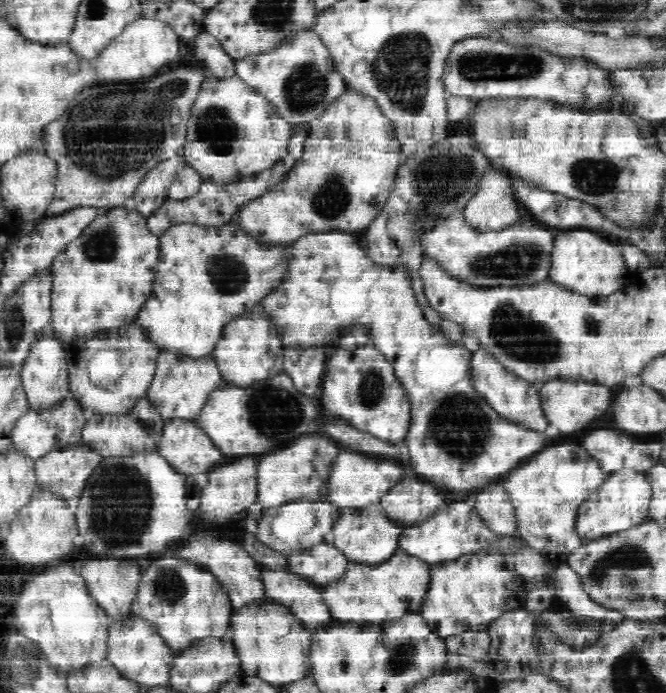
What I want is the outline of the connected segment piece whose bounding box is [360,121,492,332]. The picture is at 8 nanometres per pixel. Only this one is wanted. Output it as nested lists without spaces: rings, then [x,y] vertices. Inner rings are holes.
[[[467,121],[457,130],[455,135],[449,135],[441,140],[430,152],[418,155],[416,159],[409,160],[408,163],[403,161],[398,169],[397,180],[386,206],[368,225],[366,236],[362,236],[362,230],[360,230],[360,237],[366,240],[365,252],[375,264],[379,266],[394,265],[396,260],[406,260],[415,266],[414,291],[418,303],[424,310],[426,320],[436,324],[438,332],[440,331],[438,324],[441,314],[428,303],[424,284],[418,275],[423,249],[418,247],[418,243],[412,241],[410,230],[407,228],[407,222],[410,221],[410,215],[407,213],[416,204],[429,204],[429,208],[436,209],[445,218],[456,210],[462,210],[466,200],[470,200],[470,196],[474,196],[478,190],[478,182],[482,178],[482,172],[486,172],[486,168],[492,164],[482,152],[474,147],[474,143],[470,143],[470,137],[466,135],[466,124]]]

